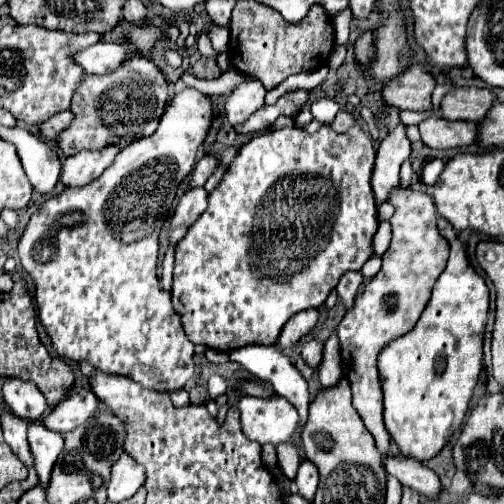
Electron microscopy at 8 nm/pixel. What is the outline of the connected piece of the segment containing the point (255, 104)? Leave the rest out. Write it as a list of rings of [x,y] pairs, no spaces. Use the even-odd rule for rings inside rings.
[[[245,80],[239,84],[225,102],[225,114],[231,124],[247,120],[253,112],[257,112],[263,106],[265,98],[265,86],[259,80]]]

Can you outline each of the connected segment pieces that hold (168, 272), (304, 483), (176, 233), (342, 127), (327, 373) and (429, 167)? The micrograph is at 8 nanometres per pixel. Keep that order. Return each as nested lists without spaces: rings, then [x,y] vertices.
[[[169,246],[165,260],[163,260],[163,272],[161,272],[161,282],[165,290],[171,290],[171,280],[173,280],[173,254],[175,254],[175,246]]]
[[[303,460],[301,462],[299,472],[297,472],[297,478],[295,478],[295,484],[299,488],[299,494],[305,500],[313,502],[315,492],[317,492],[317,484],[319,484],[319,472],[317,472],[317,468],[309,460]]]
[[[193,188],[189,192],[183,194],[183,198],[179,200],[175,214],[171,218],[169,224],[169,242],[171,244],[179,244],[185,234],[189,232],[191,224],[205,212],[207,208],[207,192],[205,188]]]
[[[340,110],[331,124],[331,127],[338,133],[345,133],[354,123],[355,119],[351,113]]]
[[[333,334],[325,344],[325,358],[319,368],[319,386],[329,388],[341,378],[341,354],[339,354],[339,338]]]
[[[429,160],[429,162],[423,166],[423,170],[421,170],[421,180],[423,180],[423,184],[435,184],[437,178],[439,178],[439,174],[441,174],[441,170],[443,170],[443,166],[445,166],[443,160]]]

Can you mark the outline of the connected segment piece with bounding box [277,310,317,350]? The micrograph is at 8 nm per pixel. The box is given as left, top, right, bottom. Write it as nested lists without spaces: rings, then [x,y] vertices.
[[[305,310],[305,312],[297,312],[297,316],[291,316],[291,320],[287,320],[285,328],[281,330],[281,336],[277,338],[277,346],[281,350],[297,344],[305,334],[311,332],[311,328],[317,324],[317,310]]]

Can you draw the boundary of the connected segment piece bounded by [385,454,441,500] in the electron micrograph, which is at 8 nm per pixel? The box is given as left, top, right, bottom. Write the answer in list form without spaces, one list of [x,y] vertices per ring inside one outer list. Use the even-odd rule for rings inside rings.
[[[389,454],[385,458],[385,470],[395,476],[403,486],[409,486],[417,490],[419,494],[435,500],[437,492],[441,488],[439,478],[433,470],[429,470],[423,462],[413,460],[411,456],[401,454]]]

